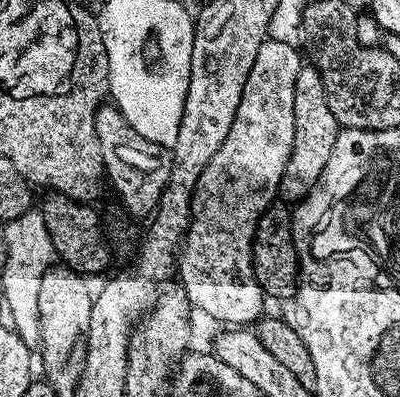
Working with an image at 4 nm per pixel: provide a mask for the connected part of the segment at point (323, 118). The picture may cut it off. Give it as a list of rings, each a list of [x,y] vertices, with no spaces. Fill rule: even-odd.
[[[312,64],[302,65],[299,76],[295,78],[295,140],[283,180],[277,189],[280,201],[285,204],[296,204],[312,192],[315,184],[325,175],[327,160],[335,152],[335,140],[339,127],[331,104],[327,104],[327,92],[323,88],[323,76]]]

